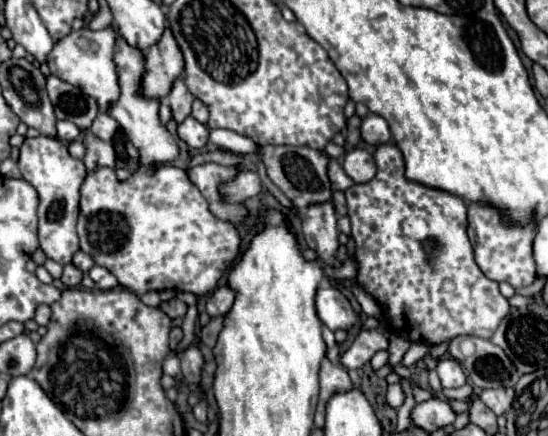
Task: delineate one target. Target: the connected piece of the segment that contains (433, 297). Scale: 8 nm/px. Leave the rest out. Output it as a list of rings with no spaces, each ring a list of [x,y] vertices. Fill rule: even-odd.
[[[392,143],[380,145],[374,153],[374,161],[378,167],[376,177],[346,191],[348,217],[352,221],[352,237],[356,243],[356,261],[360,265],[360,283],[364,283],[366,291],[376,295],[378,303],[384,307],[384,317],[390,321],[392,331],[408,341],[440,345],[456,335],[490,339],[504,315],[508,315],[510,303],[502,297],[498,283],[488,279],[474,261],[472,245],[466,235],[464,199],[442,189],[408,181],[404,177],[402,151]]]

